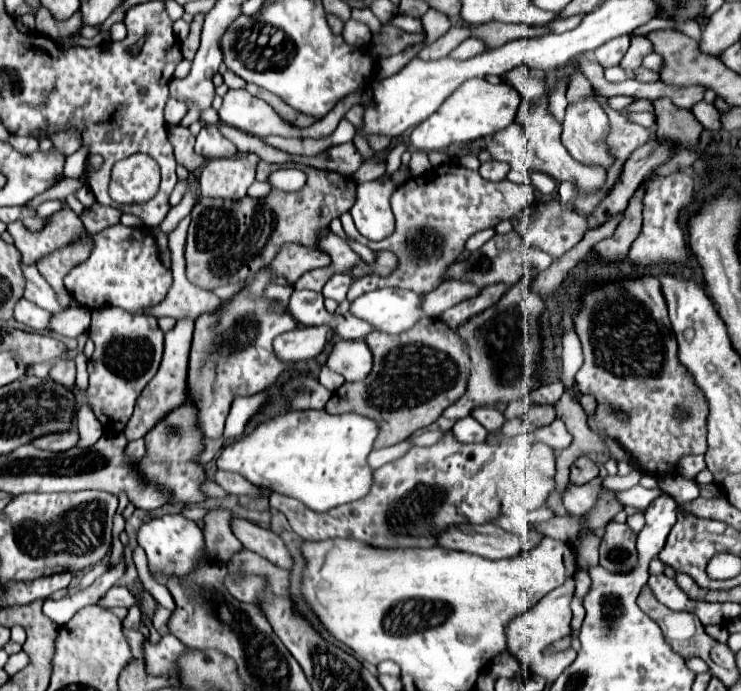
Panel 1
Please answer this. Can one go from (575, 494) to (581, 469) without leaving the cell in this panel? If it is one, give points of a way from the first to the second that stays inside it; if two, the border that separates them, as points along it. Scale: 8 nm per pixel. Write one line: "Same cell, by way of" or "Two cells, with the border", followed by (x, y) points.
Two cells, with the border (569, 482), (572, 482), (574, 485), (583, 485), (599, 477)

